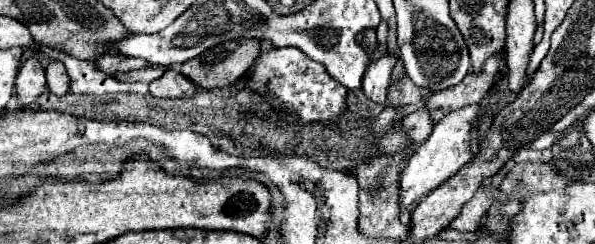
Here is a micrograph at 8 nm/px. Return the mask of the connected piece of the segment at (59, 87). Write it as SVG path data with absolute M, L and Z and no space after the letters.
M55 61L55 63L51 63L47 69L45 69L45 73L47 73L47 87L49 87L49 91L53 93L53 95L65 95L65 93L69 93L69 83L71 83L71 79L67 77L67 71L65 71L65 65L63 63L59 63L59 61Z

